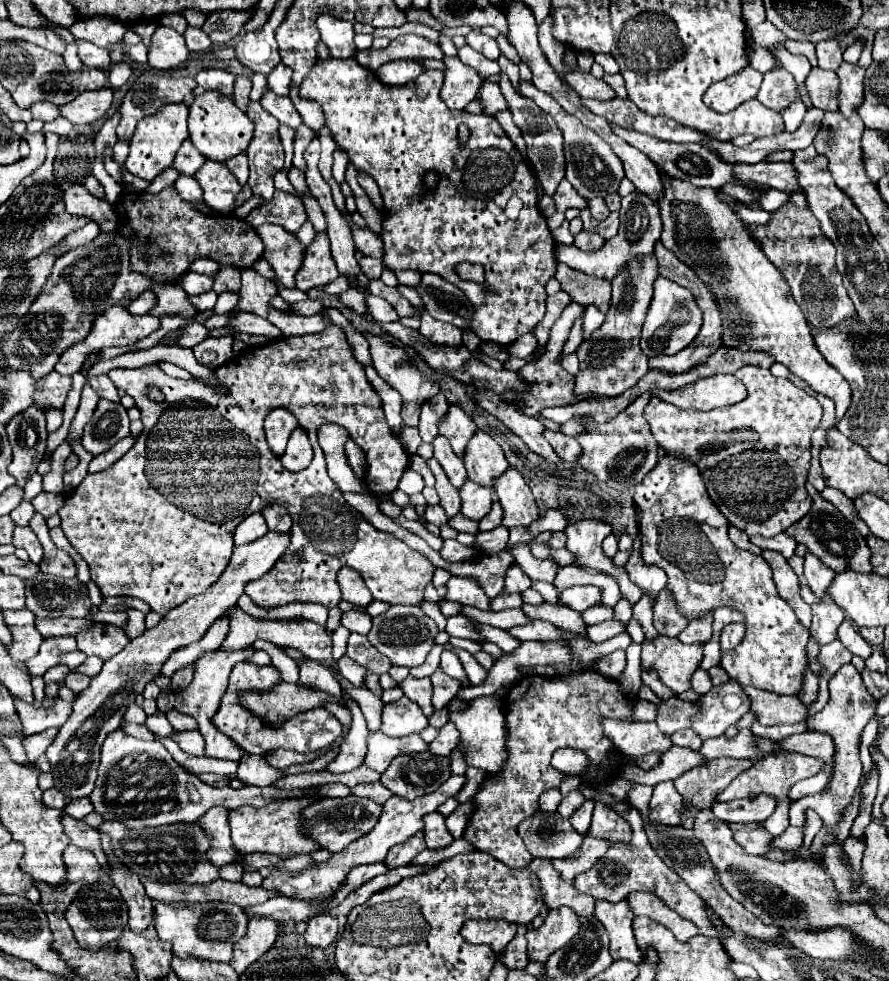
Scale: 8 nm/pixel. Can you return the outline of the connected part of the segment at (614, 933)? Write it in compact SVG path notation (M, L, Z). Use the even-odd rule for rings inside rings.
M597 900L595 916L603 922L609 940L611 940L611 956L613 960L631 960L635 964L643 962L643 952L633 934L633 918L629 902L621 900L617 904Z

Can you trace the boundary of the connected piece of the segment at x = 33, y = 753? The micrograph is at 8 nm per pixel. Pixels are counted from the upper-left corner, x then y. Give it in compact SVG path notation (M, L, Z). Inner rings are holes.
M51 728L51 730L43 730L39 734L33 734L33 736L27 736L23 740L23 748L27 750L27 760L33 764L39 756L45 754L45 750L51 746L51 742L55 740L55 734L57 734L57 728Z

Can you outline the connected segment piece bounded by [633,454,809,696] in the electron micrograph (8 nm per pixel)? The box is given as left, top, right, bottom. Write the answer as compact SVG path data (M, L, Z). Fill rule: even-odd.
M661 454L657 466L645 476L645 480L641 484L635 486L633 500L635 500L635 506L641 510L639 532L643 536L641 538L643 562L665 570L665 574L669 578L667 588L677 604L677 610L689 622L699 620L721 606L735 608L737 612L743 614L745 636L737 648L727 650L727 652L721 650L719 666L735 682L739 682L743 686L755 686L755 688L761 688L761 690L767 690L773 694L781 694L781 696L783 694L797 696L803 688L805 672L809 666L809 658L807 658L807 650L805 650L805 646L809 642L809 632L797 620L791 606L783 598L779 598L769 564L761 556L741 550L729 540L729 536L727 536L729 522L719 512L719 508L711 502L699 470L695 470L695 466L687 460L675 460L675 458Z

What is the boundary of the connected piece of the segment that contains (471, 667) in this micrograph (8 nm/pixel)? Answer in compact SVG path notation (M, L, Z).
M453 648L453 652L461 658L465 674L472 685L479 685L487 678L487 670L479 662L475 662L473 654L469 654L467 650L461 650L461 648Z

